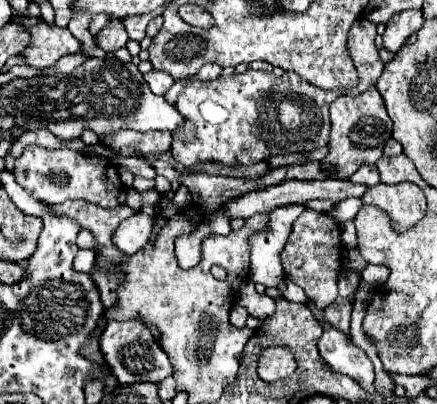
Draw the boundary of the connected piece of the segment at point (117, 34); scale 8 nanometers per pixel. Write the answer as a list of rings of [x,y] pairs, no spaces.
[[[110,20],[100,32],[98,32],[98,46],[106,52],[116,52],[118,48],[124,48],[128,44],[128,32],[120,20]]]

